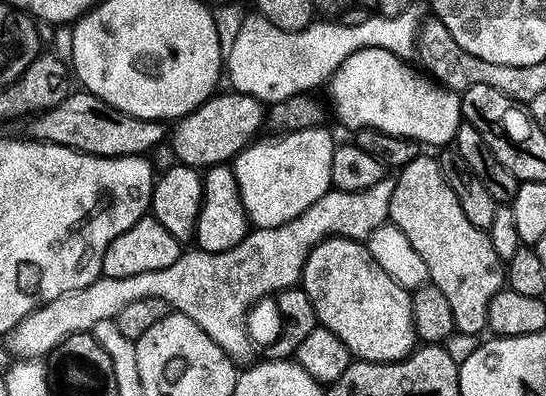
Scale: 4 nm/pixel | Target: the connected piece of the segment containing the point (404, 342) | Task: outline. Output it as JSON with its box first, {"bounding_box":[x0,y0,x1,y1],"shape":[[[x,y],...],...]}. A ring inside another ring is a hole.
{"bounding_box":[300,235,420,361],"shape":[[[331,235],[311,249],[302,268],[300,288],[312,299],[319,326],[332,331],[360,361],[399,361],[414,352],[420,338],[414,329],[414,303],[411,290],[400,287],[380,263],[370,257],[369,248],[353,237]]]}

